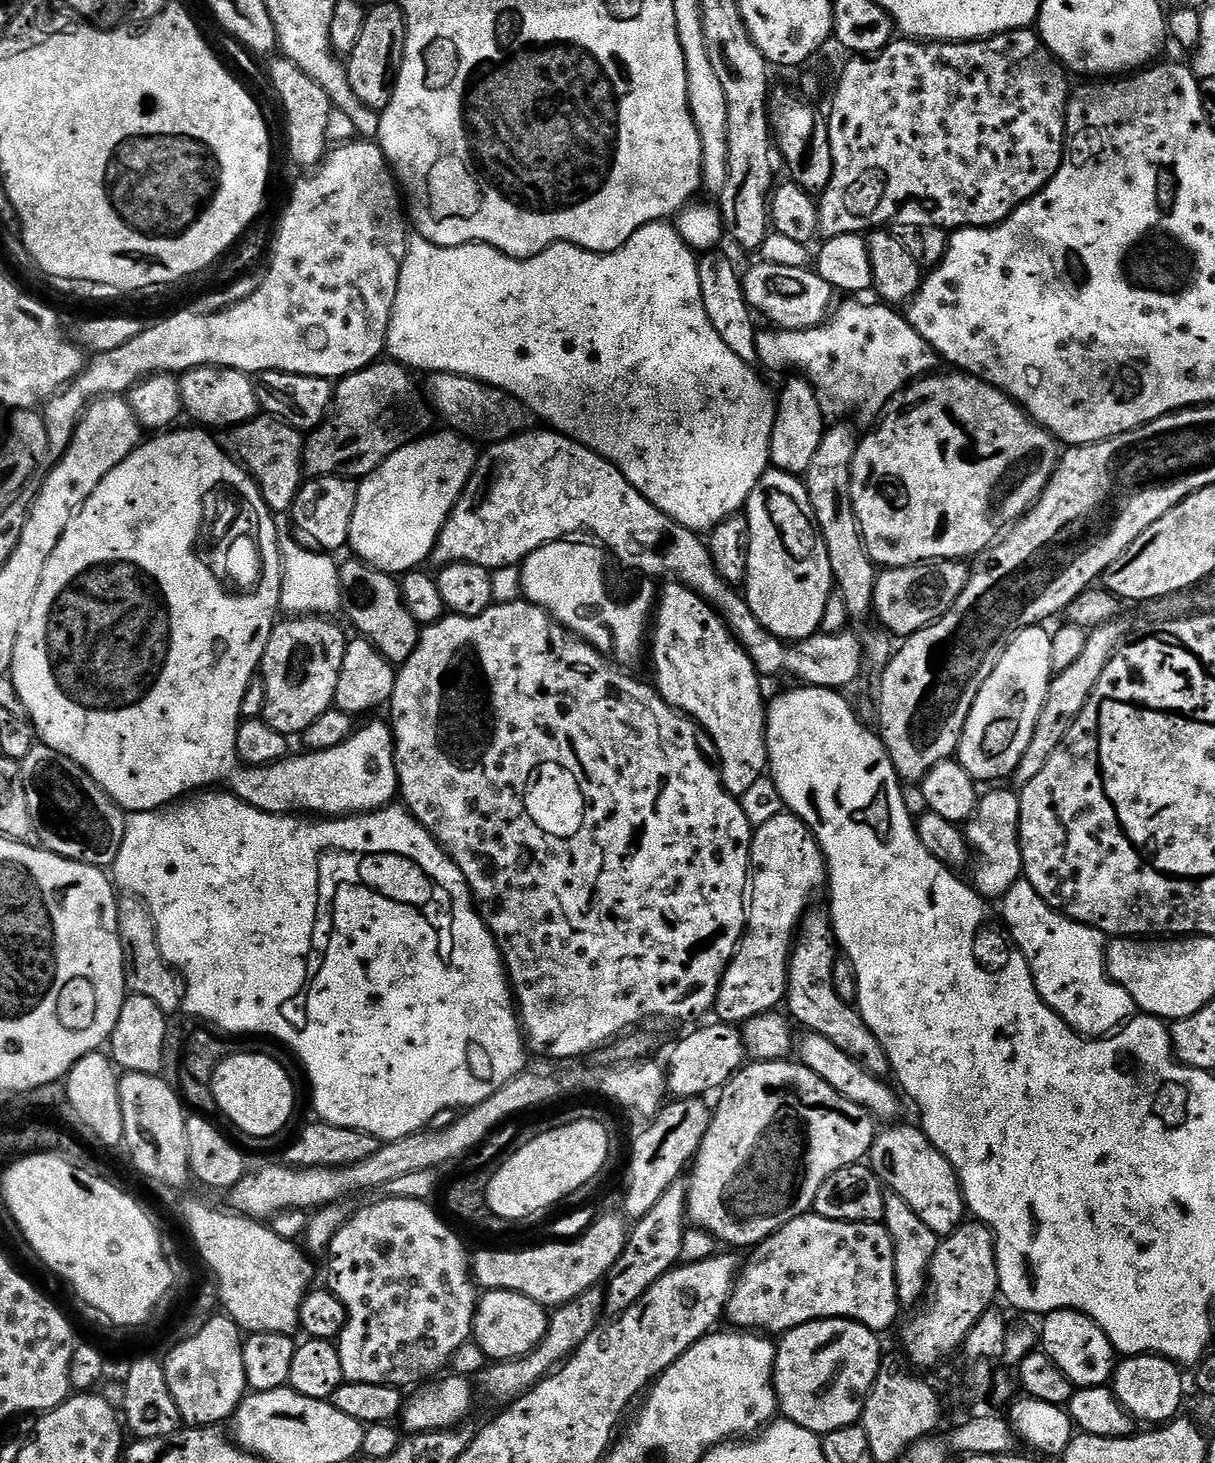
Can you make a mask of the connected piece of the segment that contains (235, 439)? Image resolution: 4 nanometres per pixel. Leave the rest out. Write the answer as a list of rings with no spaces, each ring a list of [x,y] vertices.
[[[261,414],[255,420],[248,420],[245,424],[236,425],[227,433],[227,436],[227,451],[243,465],[248,475],[260,485],[260,493],[268,509],[273,514],[291,513],[292,504],[296,501],[296,496],[300,492],[300,485],[306,476],[304,471],[304,445],[306,440],[301,429],[293,428],[287,420],[275,414],[269,414],[269,416]]]

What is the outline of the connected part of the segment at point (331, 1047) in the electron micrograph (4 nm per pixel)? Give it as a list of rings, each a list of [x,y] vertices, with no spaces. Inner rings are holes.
[[[200,794],[187,802],[180,802],[175,806],[165,806],[154,812],[131,813],[124,821],[122,850],[118,850],[116,863],[110,869],[111,875],[114,877],[115,887],[123,890],[129,896],[137,896],[148,907],[150,914],[154,914],[154,926],[158,934],[158,946],[162,950],[162,958],[168,965],[176,969],[186,985],[183,1006],[185,1013],[189,1012],[190,1015],[197,1016],[200,1020],[209,1020],[210,1023],[217,1024],[217,1026],[212,1026],[215,1026],[224,1034],[232,1034],[228,1032],[253,1032],[256,1036],[273,1036],[274,1039],[281,1040],[286,1047],[293,1048],[296,1051],[297,1058],[304,1063],[304,1068],[308,1071],[308,1080],[312,1083],[312,1104],[316,1107],[317,1114],[320,1115],[317,1117],[326,1124],[365,1132],[375,1136],[381,1142],[406,1138],[415,1132],[425,1131],[431,1125],[434,1114],[442,1114],[442,1110],[467,1110],[478,1106],[482,1102],[486,1102],[486,1098],[494,1095],[506,1082],[510,1082],[514,1077],[525,1071],[526,1045],[524,1034],[512,995],[512,985],[508,982],[508,969],[505,968],[504,960],[500,957],[500,947],[496,944],[496,938],[491,930],[484,925],[484,920],[473,901],[472,891],[468,888],[462,870],[458,870],[455,862],[444,853],[440,843],[414,819],[407,808],[389,806],[375,812],[316,819],[301,818],[296,814],[277,814],[263,812],[257,808],[249,808],[231,794],[225,794],[225,796],[208,795],[212,794]]]

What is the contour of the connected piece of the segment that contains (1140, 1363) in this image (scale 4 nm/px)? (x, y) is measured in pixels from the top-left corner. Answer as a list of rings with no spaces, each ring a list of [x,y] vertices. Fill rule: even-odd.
[[[1159,1354],[1146,1356],[1129,1356],[1117,1363],[1115,1372],[1112,1373],[1110,1387],[1112,1395],[1116,1397],[1117,1403],[1121,1405],[1132,1417],[1133,1421],[1145,1420],[1148,1426],[1163,1426],[1181,1415],[1180,1407],[1184,1404],[1184,1376],[1181,1365],[1174,1360],[1168,1360]]]

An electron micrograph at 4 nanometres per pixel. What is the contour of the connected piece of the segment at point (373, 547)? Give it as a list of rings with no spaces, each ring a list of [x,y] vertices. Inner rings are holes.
[[[443,431],[413,439],[359,481],[348,544],[359,559],[380,572],[410,572],[431,557],[452,507],[476,468],[477,445],[458,432]]]

